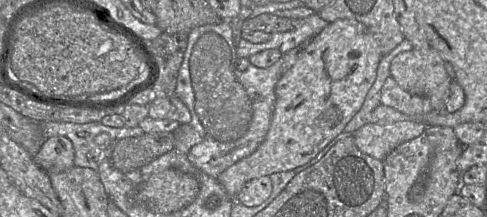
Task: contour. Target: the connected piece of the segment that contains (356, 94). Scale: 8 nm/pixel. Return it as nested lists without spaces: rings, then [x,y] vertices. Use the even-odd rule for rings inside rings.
[[[336,20],[312,38],[305,52],[276,84],[276,102],[264,141],[255,152],[216,178],[230,198],[236,201],[240,190],[252,179],[306,164],[342,133],[361,109],[382,57],[374,36],[356,20]]]

